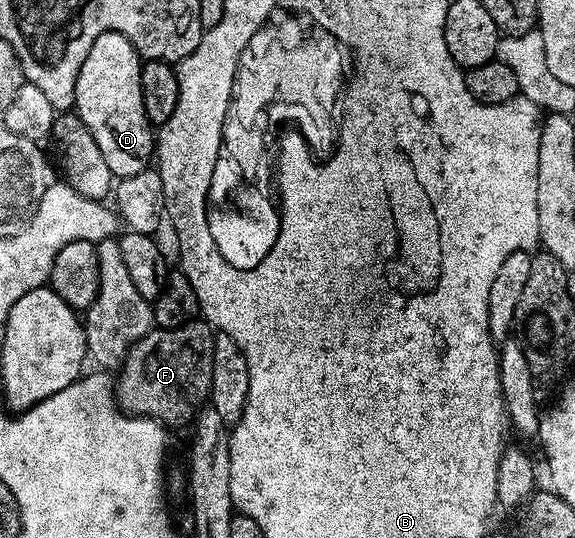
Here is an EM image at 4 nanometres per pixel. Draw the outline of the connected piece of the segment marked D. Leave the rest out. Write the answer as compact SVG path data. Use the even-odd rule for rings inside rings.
M107 31L90 45L76 78L75 114L102 149L102 157L106 157L106 165L117 180L145 171L154 155L154 127L142 105L141 62L141 55L122 33Z

